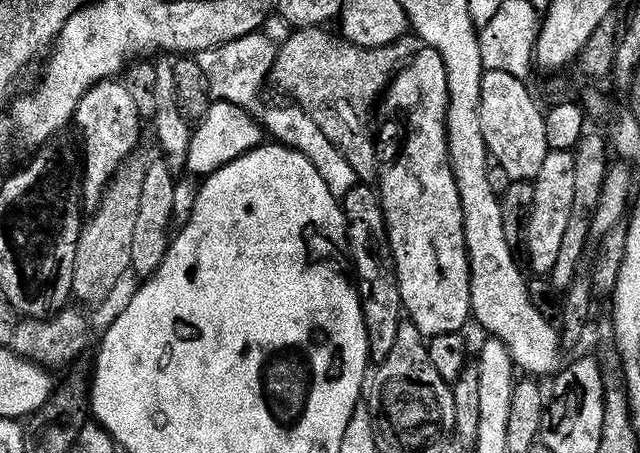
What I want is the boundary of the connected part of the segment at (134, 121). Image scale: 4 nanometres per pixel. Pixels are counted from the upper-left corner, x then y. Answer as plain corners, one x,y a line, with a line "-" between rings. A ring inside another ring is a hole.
105,81
91,87
76,110
75,126
84,130
82,143
82,195
89,204
99,203
113,175
132,156
140,143
142,120
123,82

